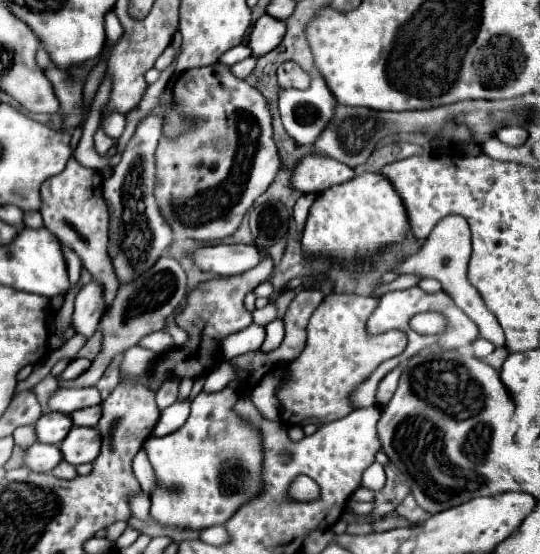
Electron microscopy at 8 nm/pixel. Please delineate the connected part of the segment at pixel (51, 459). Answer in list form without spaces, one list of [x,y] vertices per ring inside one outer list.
[[[33,443],[25,451],[25,467],[35,473],[49,473],[61,459],[63,459],[63,455],[57,445]]]

